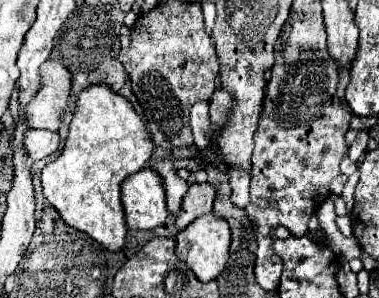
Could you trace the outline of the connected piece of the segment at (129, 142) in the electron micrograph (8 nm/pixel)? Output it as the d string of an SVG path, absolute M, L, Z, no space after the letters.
M104 83L90 85L82 93L78 93L74 117L62 153L42 169L44 197L56 207L66 225L88 233L94 241L102 243L106 249L118 251L122 249L128 231L124 221L124 209L120 203L120 185L128 175L144 169L152 155L154 155L152 137L144 127L142 117L134 111L134 105L122 95L114 93L110 87L104 87Z

